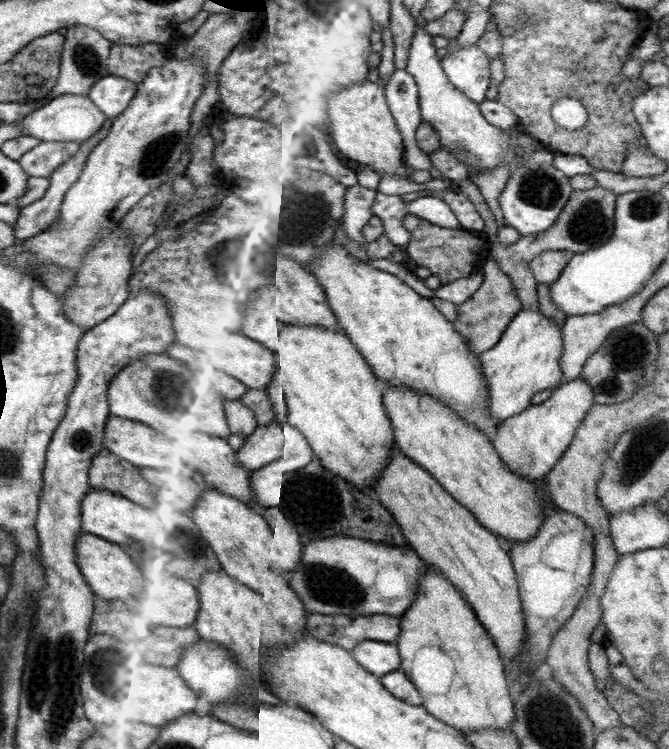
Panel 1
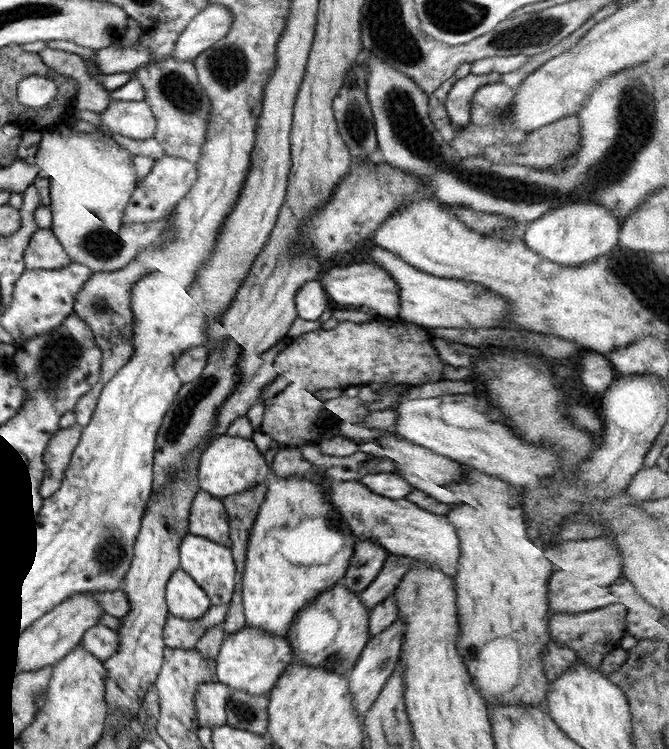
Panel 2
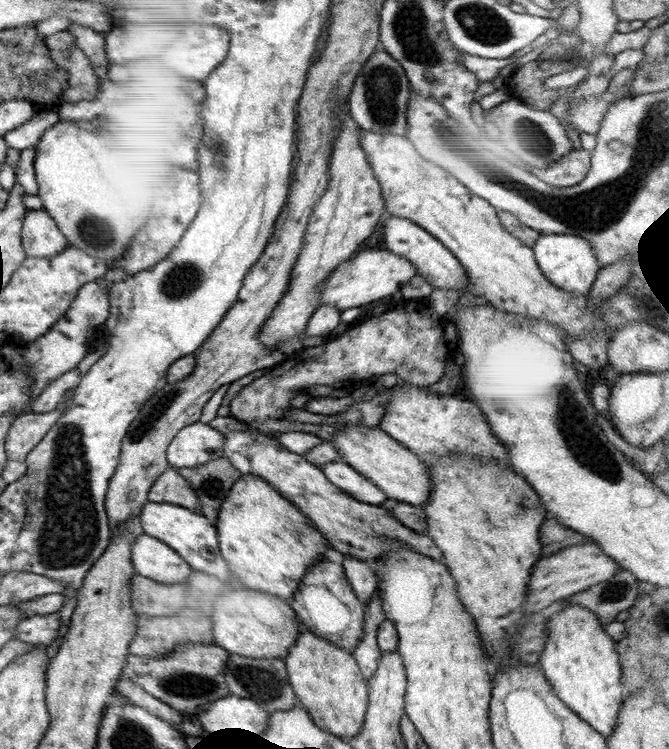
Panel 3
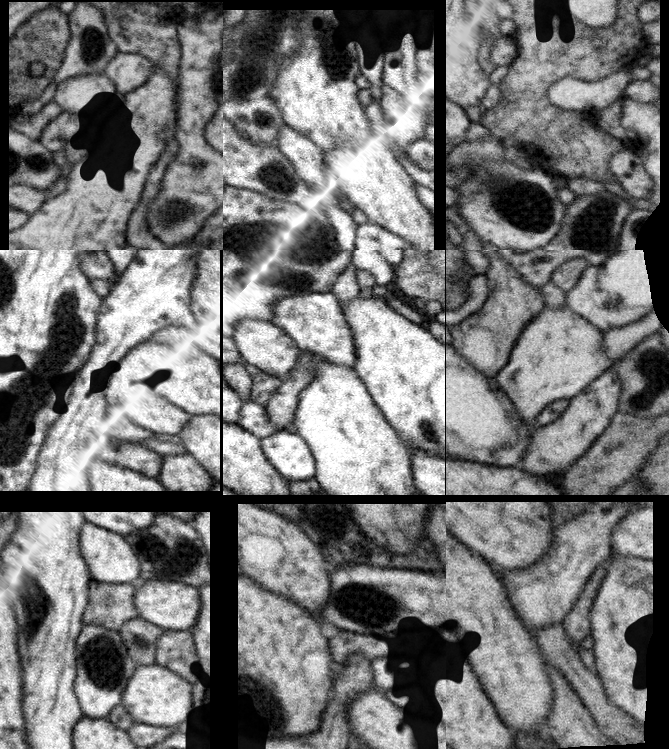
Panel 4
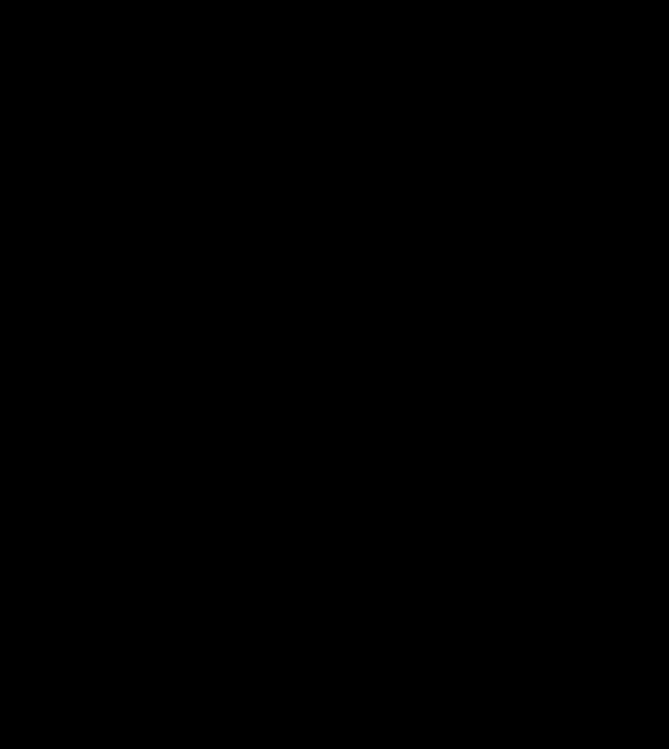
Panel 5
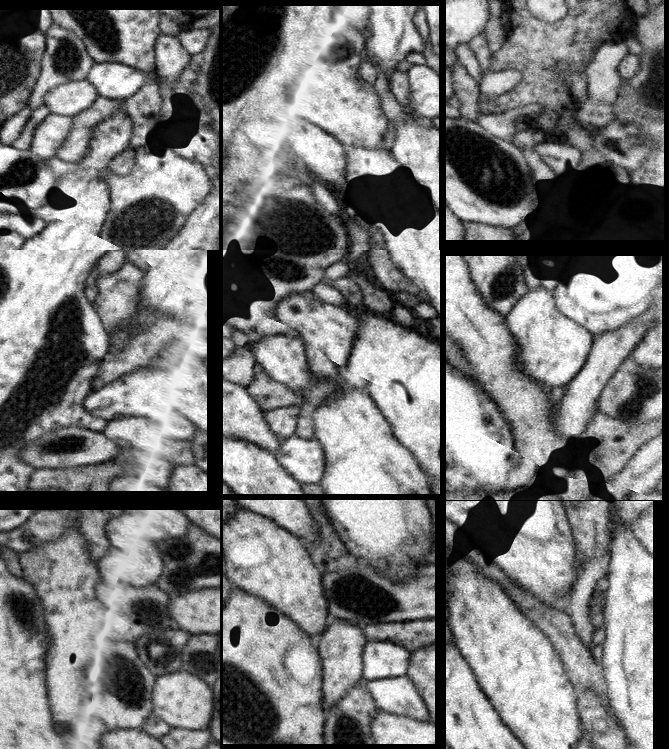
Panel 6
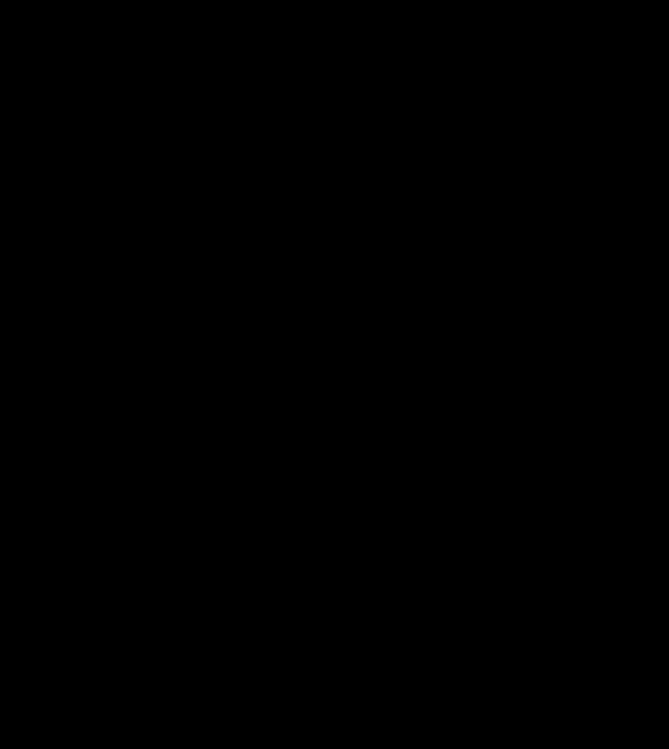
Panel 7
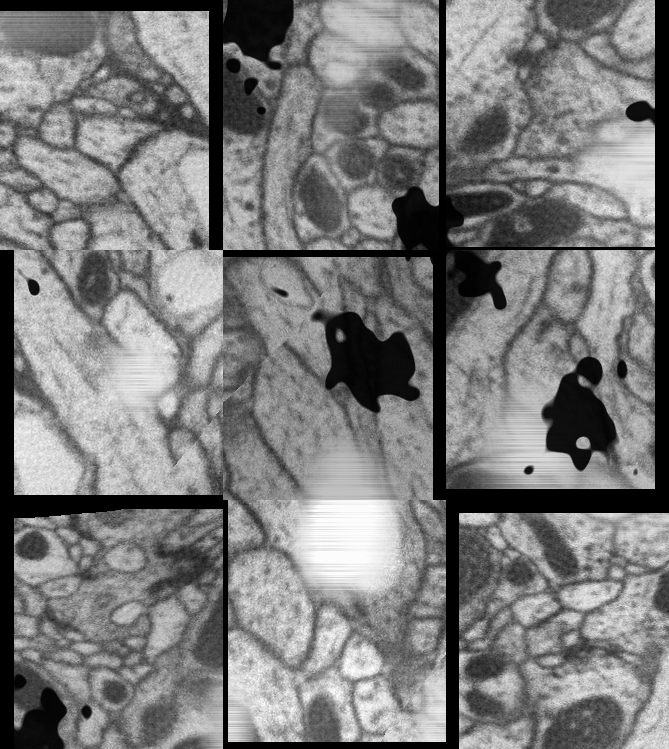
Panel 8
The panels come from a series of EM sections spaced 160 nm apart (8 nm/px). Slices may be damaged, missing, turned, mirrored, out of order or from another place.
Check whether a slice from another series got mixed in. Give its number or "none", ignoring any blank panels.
none

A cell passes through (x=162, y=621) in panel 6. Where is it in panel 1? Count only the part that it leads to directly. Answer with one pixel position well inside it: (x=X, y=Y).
(x=114, y=618)

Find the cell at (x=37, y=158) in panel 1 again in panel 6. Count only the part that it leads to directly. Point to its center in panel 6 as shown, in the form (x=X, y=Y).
(x=50, y=134)

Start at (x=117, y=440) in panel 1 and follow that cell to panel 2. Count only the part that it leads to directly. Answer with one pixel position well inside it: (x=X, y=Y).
(x=228, y=465)

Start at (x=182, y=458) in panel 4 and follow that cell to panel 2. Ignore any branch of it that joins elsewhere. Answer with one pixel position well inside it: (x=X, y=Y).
(x=291, y=554)

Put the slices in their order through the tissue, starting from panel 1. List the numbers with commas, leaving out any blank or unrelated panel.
1, 4, 6, 8, 3, 2

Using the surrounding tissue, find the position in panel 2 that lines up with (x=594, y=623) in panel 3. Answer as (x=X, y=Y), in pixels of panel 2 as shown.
(x=594, y=648)

